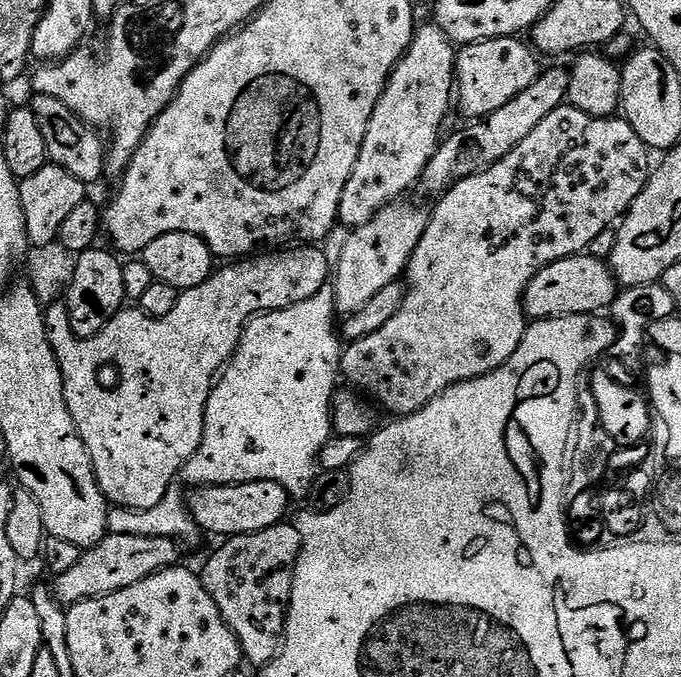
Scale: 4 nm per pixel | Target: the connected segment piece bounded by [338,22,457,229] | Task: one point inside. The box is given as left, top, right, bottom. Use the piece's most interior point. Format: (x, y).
(404, 133)

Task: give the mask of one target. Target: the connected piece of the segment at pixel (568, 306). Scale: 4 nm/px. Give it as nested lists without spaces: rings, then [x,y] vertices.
[[[589,254],[567,256],[546,266],[532,279],[524,291],[524,314],[532,322],[553,316],[591,316],[611,309],[617,295],[616,273],[603,259]]]

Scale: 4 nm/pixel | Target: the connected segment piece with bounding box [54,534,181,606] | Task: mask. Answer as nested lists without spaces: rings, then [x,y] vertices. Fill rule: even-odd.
[[[106,535],[95,548],[81,551],[78,562],[71,570],[66,570],[66,574],[55,577],[56,599],[65,606],[71,606],[83,600],[126,590],[126,586],[134,586],[134,582],[142,582],[142,578],[150,578],[155,572],[177,567],[181,563],[180,548],[181,545],[177,541],[161,536]]]

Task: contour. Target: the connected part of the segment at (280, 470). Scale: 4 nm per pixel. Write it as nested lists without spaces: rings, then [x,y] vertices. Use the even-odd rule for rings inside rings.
[[[326,286],[322,290],[318,290],[318,294],[314,294],[314,298],[306,298],[306,302],[302,306],[302,312],[304,312],[304,324],[292,324],[293,313],[291,311],[277,310],[275,312],[266,312],[253,316],[249,320],[248,325],[244,327],[244,333],[240,339],[239,346],[236,348],[236,353],[234,353],[232,359],[228,361],[226,367],[221,371],[208,399],[206,414],[204,415],[202,442],[198,446],[198,450],[190,458],[190,462],[186,462],[182,473],[183,479],[188,479],[192,483],[192,486],[245,484],[246,482],[278,482],[278,486],[282,486],[287,490],[289,497],[307,497],[308,491],[312,489],[312,484],[318,475],[320,451],[326,446],[328,439],[334,435],[333,397],[338,392],[336,376],[338,380],[338,377],[341,375],[340,358],[342,355],[342,340],[338,335],[336,295],[331,286]]]

